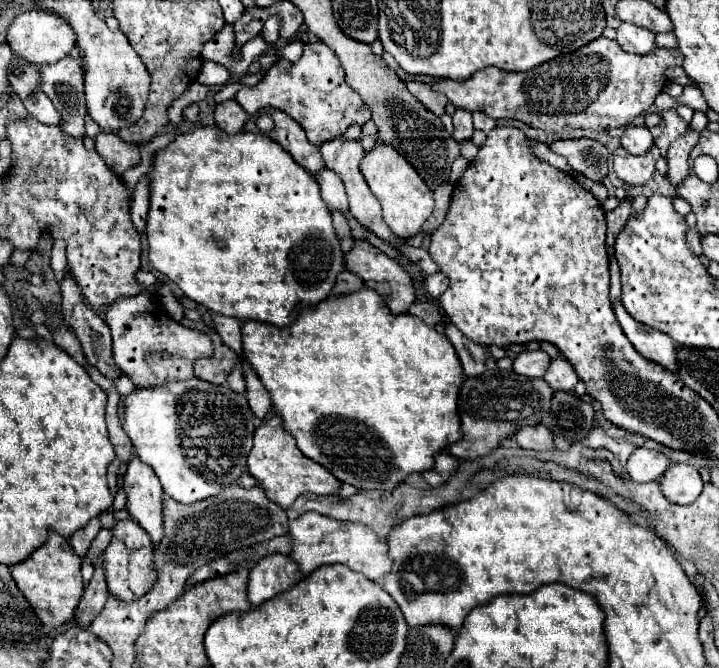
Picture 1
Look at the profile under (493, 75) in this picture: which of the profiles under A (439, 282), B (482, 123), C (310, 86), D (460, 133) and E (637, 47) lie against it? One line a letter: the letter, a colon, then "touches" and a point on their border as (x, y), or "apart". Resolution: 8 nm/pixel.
A: apart
B: touches (485, 114)
C: apart
D: touches (465, 108)
E: touches (630, 52)

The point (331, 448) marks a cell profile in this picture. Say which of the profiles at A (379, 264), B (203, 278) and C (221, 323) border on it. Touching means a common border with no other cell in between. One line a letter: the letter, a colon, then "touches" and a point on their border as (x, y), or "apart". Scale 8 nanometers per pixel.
A: touches (385, 302)
B: touches (270, 323)
C: touches (241, 339)

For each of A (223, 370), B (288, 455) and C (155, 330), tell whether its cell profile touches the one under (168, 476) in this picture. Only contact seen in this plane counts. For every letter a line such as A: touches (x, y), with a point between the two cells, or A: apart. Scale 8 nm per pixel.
A: touches (208, 381)
B: touches (252, 446)
C: touches (165, 383)

